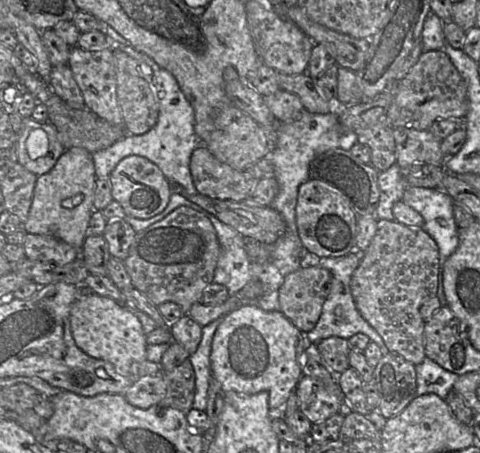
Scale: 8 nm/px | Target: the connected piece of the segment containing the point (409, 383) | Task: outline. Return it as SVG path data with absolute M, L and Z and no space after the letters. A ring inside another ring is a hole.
M396 353L383 355L374 368L380 395L378 412L389 419L399 415L417 397L415 365Z

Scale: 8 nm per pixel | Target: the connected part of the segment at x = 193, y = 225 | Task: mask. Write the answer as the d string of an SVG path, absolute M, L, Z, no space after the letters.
M180 206L161 221L138 232L123 263L133 286L154 305L174 302L179 305L183 314L188 314L192 305L200 302L205 287L213 282L220 252L217 233L211 221L204 214L188 206Z

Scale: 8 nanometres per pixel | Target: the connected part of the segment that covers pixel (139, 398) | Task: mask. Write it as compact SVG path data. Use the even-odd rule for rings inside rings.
M163 372L136 378L123 395L131 405L138 408L147 409L159 404L166 395Z

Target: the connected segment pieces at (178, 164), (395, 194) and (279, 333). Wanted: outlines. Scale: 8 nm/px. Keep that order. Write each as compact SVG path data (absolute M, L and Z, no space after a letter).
M116 44L112 47L120 49L136 60L146 64L152 75L151 85L159 106L159 116L154 127L141 135L125 134L109 147L92 153L97 178L109 178L115 166L129 155L139 155L156 164L168 181L182 185L187 193L199 194L191 176L189 162L191 154L200 144L194 132L194 110L182 93L175 78L159 67L149 56L137 51L130 44Z
M397 163L378 173L380 197L375 211L376 219L395 220L392 208L396 202L402 200L407 186L405 170Z
M244 305L226 314L214 334L210 354L211 376L220 383L224 393L233 391L251 395L267 391L269 409L278 412L303 375L304 358L304 335L281 311L265 311L255 305Z

